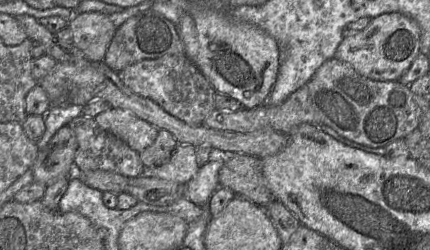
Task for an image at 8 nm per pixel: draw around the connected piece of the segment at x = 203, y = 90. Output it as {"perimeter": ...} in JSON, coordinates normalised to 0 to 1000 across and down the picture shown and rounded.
{"perimeter":[[[430,212],[328,240],[298,260],[277,296],[286,332],[312,372],[351,396],[391,456],[440,500],[472,500],[502,428],[502,360]]]}

